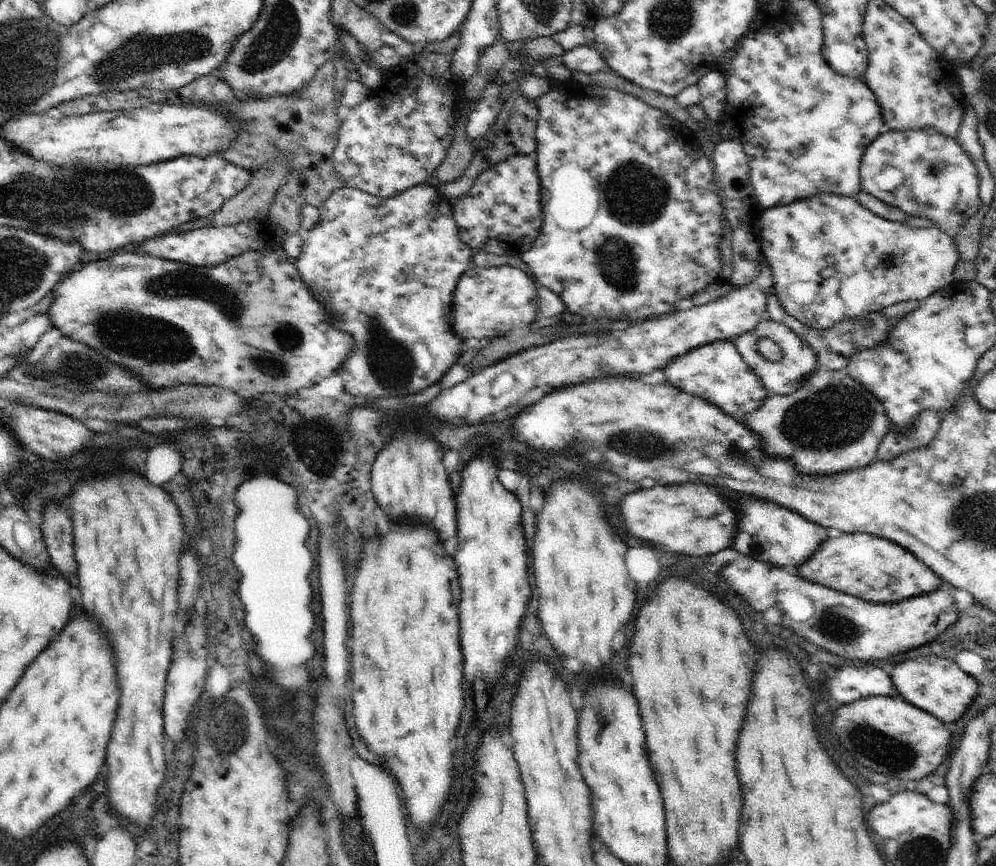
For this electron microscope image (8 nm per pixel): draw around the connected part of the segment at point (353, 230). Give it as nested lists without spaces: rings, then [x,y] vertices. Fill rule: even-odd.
[[[428,182],[413,186],[392,198],[377,197],[360,189],[343,186],[333,192],[330,198],[327,198],[319,206],[318,210],[319,221],[306,233],[307,238],[303,240],[300,256],[295,263],[302,280],[311,286],[315,297],[325,304],[327,313],[331,314],[331,321],[334,321],[335,325],[338,325],[343,331],[350,333],[354,337],[355,349],[350,358],[337,372],[345,380],[345,391],[350,395],[362,394],[362,396],[375,399],[382,396],[382,388],[396,388],[398,390],[398,388],[406,388],[406,386],[410,389],[410,386],[412,386],[414,390],[410,390],[410,392],[416,392],[420,388],[426,388],[428,384],[434,384],[456,362],[456,352],[458,352],[458,346],[462,344],[460,337],[456,338],[456,334],[452,334],[452,329],[448,324],[451,322],[452,297],[456,283],[461,274],[473,268],[471,262],[474,256],[473,250],[464,245],[461,239],[458,238],[458,227],[452,216],[449,199],[444,198],[439,193],[438,188]]]

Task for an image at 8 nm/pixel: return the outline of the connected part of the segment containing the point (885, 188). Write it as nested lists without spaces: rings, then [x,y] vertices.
[[[934,126],[922,130],[904,130],[894,132],[888,130],[878,135],[866,148],[860,163],[861,190],[878,198],[890,206],[895,206],[909,214],[932,221],[938,230],[955,238],[957,232],[964,226],[980,206],[979,184],[980,174],[970,158],[970,154],[960,146],[954,138],[940,134]]]

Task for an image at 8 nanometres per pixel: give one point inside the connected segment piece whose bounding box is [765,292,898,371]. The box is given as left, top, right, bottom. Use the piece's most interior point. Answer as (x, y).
(834, 347)

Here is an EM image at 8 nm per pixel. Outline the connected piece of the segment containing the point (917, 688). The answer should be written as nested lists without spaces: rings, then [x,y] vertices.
[[[918,656],[918,658],[897,662],[896,666],[892,666],[890,678],[902,699],[932,714],[942,723],[954,723],[970,715],[968,708],[978,696],[976,679],[960,670],[954,660],[944,657]]]

